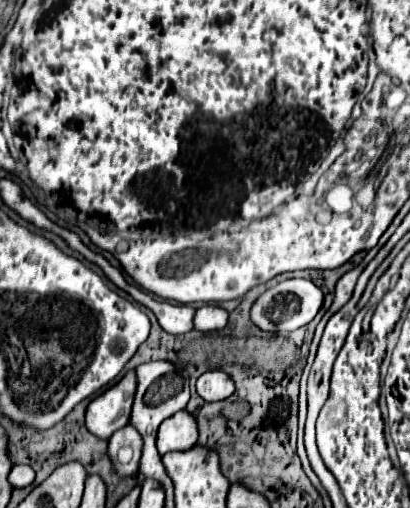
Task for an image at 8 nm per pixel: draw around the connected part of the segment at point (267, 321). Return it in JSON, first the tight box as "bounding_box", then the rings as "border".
{"bounding_box":[251,279,323,331],"border":[[[289,279],[265,291],[251,307],[251,321],[263,331],[295,331],[315,319],[323,305],[323,291],[311,279]]]}

